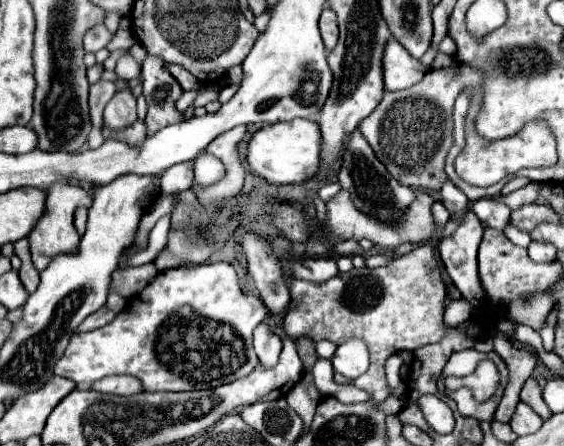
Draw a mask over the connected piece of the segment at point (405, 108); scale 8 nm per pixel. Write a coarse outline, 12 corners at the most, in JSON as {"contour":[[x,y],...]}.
{"contour":[[463,63],[385,91],[363,137],[399,183],[447,181],[453,105],[481,95]]}

